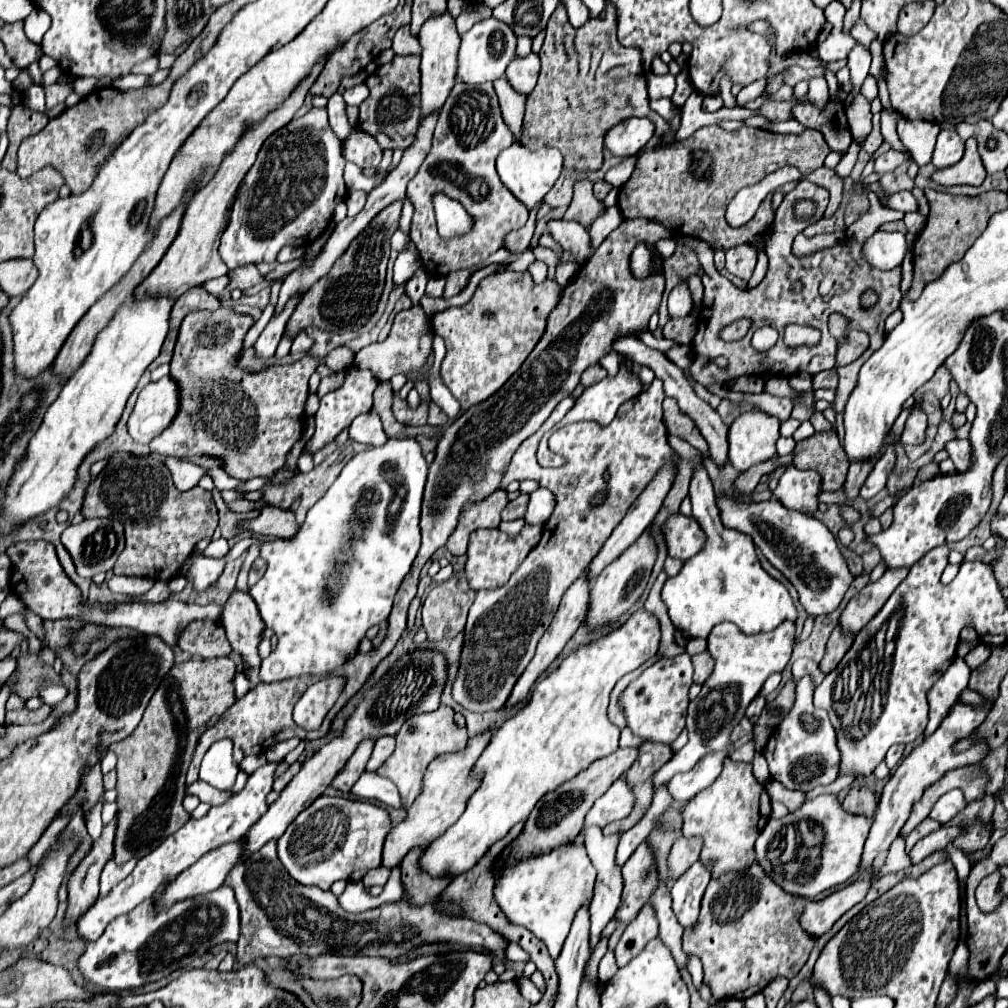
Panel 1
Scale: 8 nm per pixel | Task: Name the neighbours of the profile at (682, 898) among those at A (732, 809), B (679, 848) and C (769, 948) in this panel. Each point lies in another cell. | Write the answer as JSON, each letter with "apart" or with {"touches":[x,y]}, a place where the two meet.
{"A":{"touches":[707,867]},"B":{"touches":[687,868]},"C":{"touches":[699,906]}}

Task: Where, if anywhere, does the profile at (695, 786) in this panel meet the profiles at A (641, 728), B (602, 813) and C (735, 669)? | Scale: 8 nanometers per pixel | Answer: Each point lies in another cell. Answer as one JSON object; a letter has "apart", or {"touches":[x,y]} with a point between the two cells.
{"A":"apart","B":"apart","C":{"touches":[696,763]}}

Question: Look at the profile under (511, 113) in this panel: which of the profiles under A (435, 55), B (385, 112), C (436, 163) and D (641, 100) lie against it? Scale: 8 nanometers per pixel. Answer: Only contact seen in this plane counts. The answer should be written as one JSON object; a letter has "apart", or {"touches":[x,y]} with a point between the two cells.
{"A":"apart","B":"apart","C":{"touches":[501,111]},"D":{"touches":[523,117]}}

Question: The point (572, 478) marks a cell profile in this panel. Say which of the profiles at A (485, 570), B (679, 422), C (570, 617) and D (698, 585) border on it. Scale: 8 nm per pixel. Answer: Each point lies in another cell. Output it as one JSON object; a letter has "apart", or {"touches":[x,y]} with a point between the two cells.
{"A":{"touches":[516,569]},"B":{"touches":[663,417]},"C":{"touches":[542,635]},"D":{"touches":[672,446]}}

